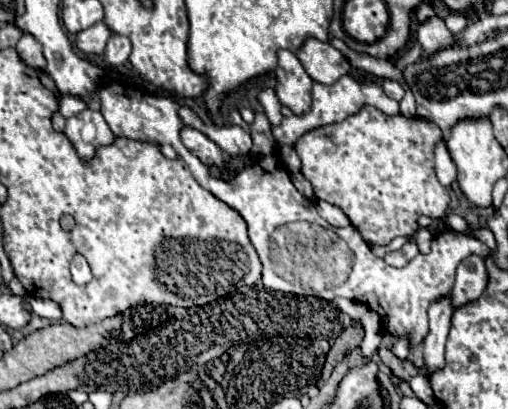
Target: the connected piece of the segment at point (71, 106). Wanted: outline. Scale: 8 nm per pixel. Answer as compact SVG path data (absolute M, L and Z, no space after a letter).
M63 95L61 97L61 105L59 105L59 113L67 119L67 117L73 117L77 113L81 113L81 109L85 109L85 101L81 99L75 99L75 97L69 97L69 95Z

